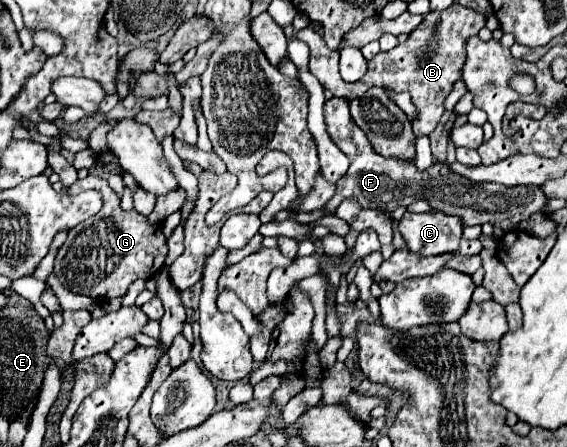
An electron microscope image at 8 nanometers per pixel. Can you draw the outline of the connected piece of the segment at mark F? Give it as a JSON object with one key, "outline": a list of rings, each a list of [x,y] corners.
{"outline":[[[333,97],[325,101],[325,123],[327,133],[333,143],[347,153],[351,167],[337,181],[337,193],[327,201],[323,209],[335,213],[343,199],[355,199],[365,209],[383,209],[393,211],[397,207],[409,207],[419,199],[425,199],[433,209],[439,209],[449,215],[463,217],[465,225],[483,225],[491,223],[503,231],[519,229],[523,219],[529,219],[533,213],[543,213],[547,207],[547,197],[539,187],[503,187],[499,183],[475,183],[457,173],[451,173],[443,163],[431,165],[427,171],[417,171],[413,163],[399,163],[395,159],[385,159],[373,151],[367,143],[367,137],[349,113],[349,101],[345,97]]]}

